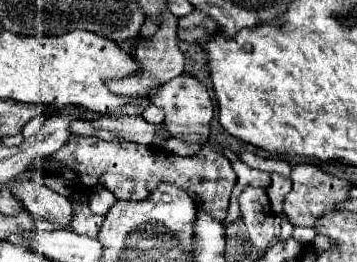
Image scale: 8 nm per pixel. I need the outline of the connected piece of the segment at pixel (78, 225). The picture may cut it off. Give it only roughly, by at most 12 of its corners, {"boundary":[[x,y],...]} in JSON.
{"boundary":[[88,204],[74,210],[72,230],[96,238],[104,216],[92,214]]}

